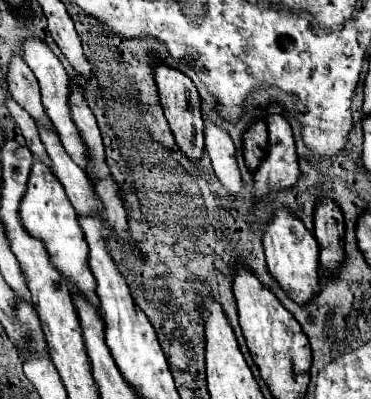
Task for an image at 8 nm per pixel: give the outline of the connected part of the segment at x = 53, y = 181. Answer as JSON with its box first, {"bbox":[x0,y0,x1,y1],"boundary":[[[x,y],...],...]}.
{"bbox":[20,161,100,309],"boundary":[[[36,161],[32,165],[28,185],[26,185],[26,195],[20,201],[20,221],[22,227],[34,239],[40,239],[44,243],[52,265],[58,269],[58,273],[62,273],[64,279],[68,279],[74,285],[76,293],[82,293],[82,297],[86,297],[88,303],[100,309],[100,299],[96,295],[96,279],[88,267],[88,245],[78,225],[78,215],[72,203],[68,201],[64,187],[58,183],[58,179],[44,163]]]}

